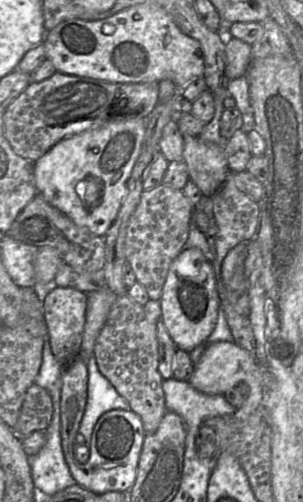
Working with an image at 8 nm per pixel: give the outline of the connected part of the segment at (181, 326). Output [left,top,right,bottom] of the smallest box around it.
[160,248,220,352]

